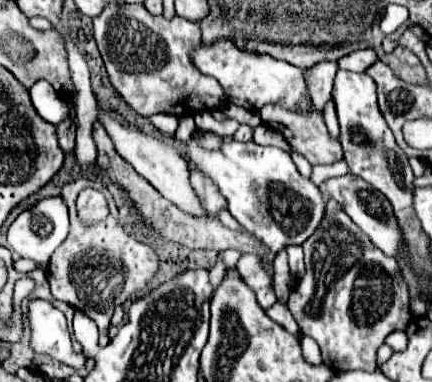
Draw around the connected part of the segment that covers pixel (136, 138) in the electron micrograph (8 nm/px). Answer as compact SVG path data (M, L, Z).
M98 108L96 112L98 122L104 126L106 134L110 136L116 152L142 176L146 178L164 198L168 198L170 202L174 202L178 208L190 212L190 214L198 214L198 216L206 216L208 212L202 208L198 196L194 194L192 186L190 186L190 170L186 166L186 160L182 158L182 154L178 152L178 148L174 146L174 142L170 138L164 136L154 136L154 134L146 134L144 130L140 130L138 126L124 122L122 116L118 112L114 112L112 108Z

